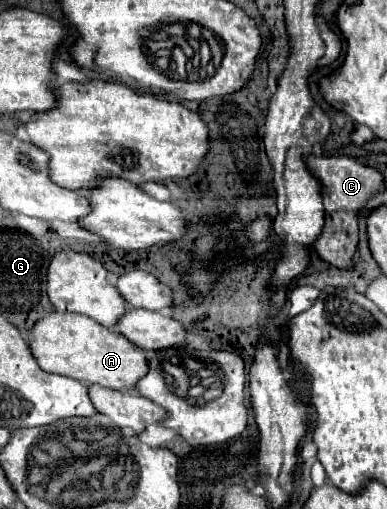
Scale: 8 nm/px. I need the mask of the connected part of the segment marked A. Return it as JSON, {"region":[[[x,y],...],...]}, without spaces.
{"region":[[[49,313],[33,327],[33,355],[43,371],[65,375],[87,385],[101,385],[115,391],[135,391],[135,385],[149,371],[149,359],[143,349],[127,337],[75,313]]]}

